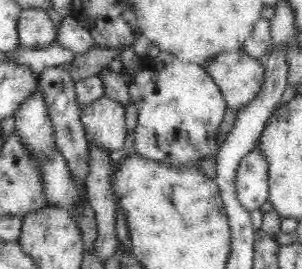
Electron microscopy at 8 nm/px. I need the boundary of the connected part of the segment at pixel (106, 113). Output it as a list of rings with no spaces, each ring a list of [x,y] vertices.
[[[104,95],[81,108],[86,140],[96,148],[121,150],[126,138],[125,106]]]

